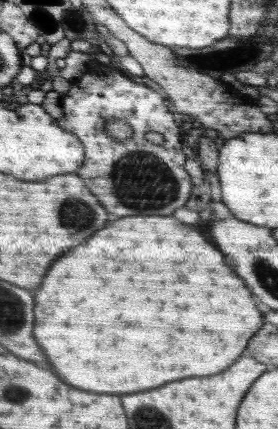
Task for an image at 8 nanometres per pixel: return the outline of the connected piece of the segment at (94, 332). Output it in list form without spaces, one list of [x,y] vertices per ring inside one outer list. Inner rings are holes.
[[[130,216],[110,222],[110,226],[106,226],[106,230],[100,230],[94,238],[90,238],[90,242],[78,246],[78,250],[70,250],[66,258],[58,258],[58,262],[54,262],[54,270],[50,270],[50,278],[46,278],[46,286],[38,290],[38,342],[42,342],[42,350],[50,354],[50,362],[64,382],[100,394],[130,394],[130,392],[158,388],[162,384],[190,376],[218,374],[240,358],[246,344],[260,328],[262,328],[262,314],[256,310],[256,304],[244,280],[238,278],[224,264],[224,254],[202,232],[194,230],[188,224],[178,222],[172,216]]]

